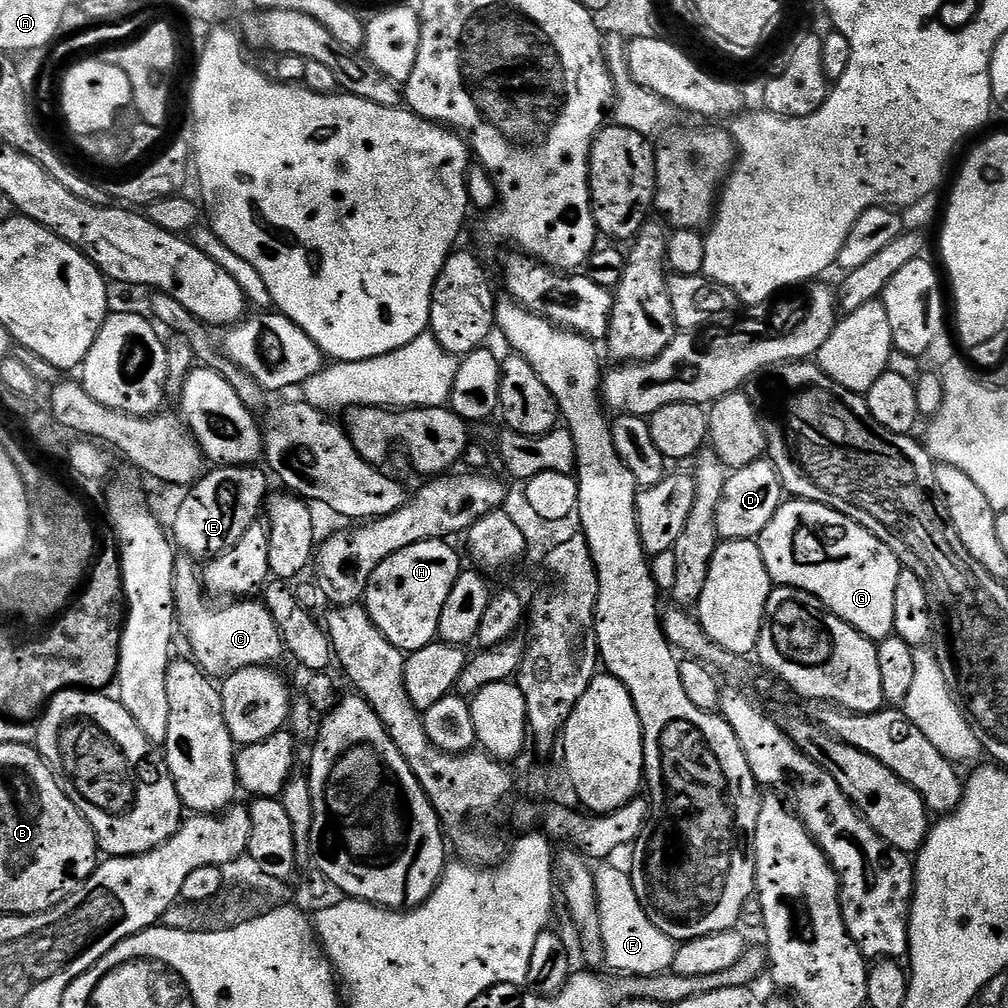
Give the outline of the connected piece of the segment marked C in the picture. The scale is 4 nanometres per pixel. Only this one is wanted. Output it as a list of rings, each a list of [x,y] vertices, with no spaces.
[[[183,554],[177,557],[174,574],[176,617],[181,633],[186,633],[188,638],[190,648],[193,652],[191,655],[195,663],[199,664],[200,668],[203,669],[205,675],[212,678],[223,678],[225,676],[231,676],[240,669],[274,664],[274,661],[280,656],[283,657],[284,651],[280,632],[264,604],[258,600],[236,600],[227,603],[230,605],[220,608],[211,606],[199,575],[197,572],[196,574],[194,572],[194,567],[196,566],[191,557]]]

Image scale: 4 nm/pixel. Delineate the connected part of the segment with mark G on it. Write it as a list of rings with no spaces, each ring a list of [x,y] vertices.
[[[792,498],[781,503],[758,543],[773,585],[814,594],[867,640],[879,642],[893,635],[894,590],[898,590],[902,565],[890,546],[870,534],[870,530],[830,506]]]

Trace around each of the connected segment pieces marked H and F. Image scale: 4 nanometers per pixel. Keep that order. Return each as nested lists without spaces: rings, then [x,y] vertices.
[[[443,539],[418,542],[398,550],[370,574],[362,606],[370,614],[374,626],[394,647],[407,654],[417,652],[437,639],[438,618],[442,606],[450,598],[450,590],[462,571],[460,556]]]
[[[601,865],[595,871],[599,928],[602,932],[605,965],[614,969],[615,973],[628,976],[665,975],[672,969],[678,947],[677,941],[670,939],[650,922],[649,916],[642,910],[638,894],[634,891],[631,875],[625,869],[622,871],[610,865]]]

